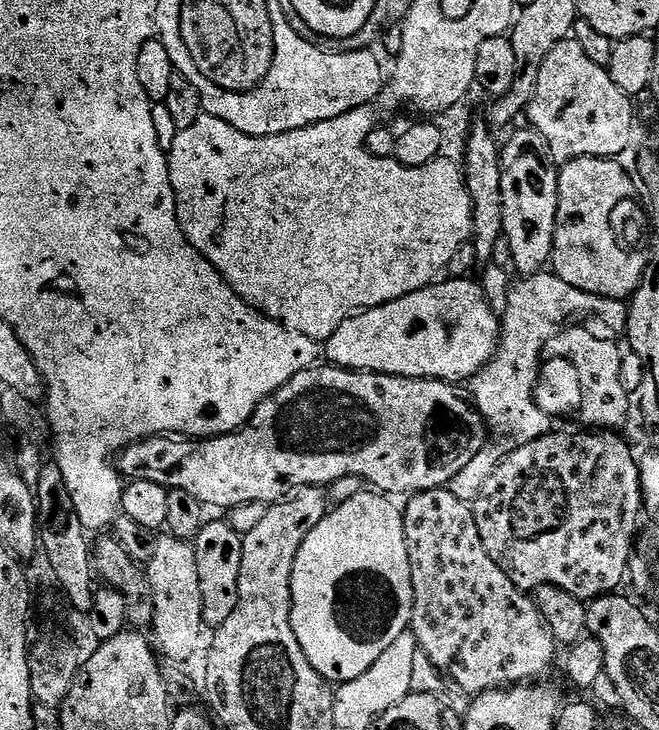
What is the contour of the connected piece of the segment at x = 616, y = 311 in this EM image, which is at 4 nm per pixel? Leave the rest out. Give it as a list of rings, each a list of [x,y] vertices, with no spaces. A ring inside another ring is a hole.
[[[550,270],[537,272],[532,276],[521,277],[513,281],[507,297],[507,306],[500,316],[499,346],[490,362],[478,374],[472,376],[468,384],[468,387],[472,390],[470,396],[473,405],[491,435],[493,433],[496,437],[504,440],[512,440],[516,436],[520,437],[518,438],[520,440],[528,440],[542,436],[550,430],[550,423],[552,423],[550,416],[536,405],[534,398],[534,389],[538,383],[542,367],[540,352],[542,356],[549,338],[554,336],[557,330],[567,321],[565,318],[576,318],[590,312],[600,316],[612,331],[618,332],[618,334],[625,333],[628,314],[625,301],[608,300],[602,296],[594,296],[586,291],[578,290],[577,287],[570,286],[568,282],[563,282]]]

